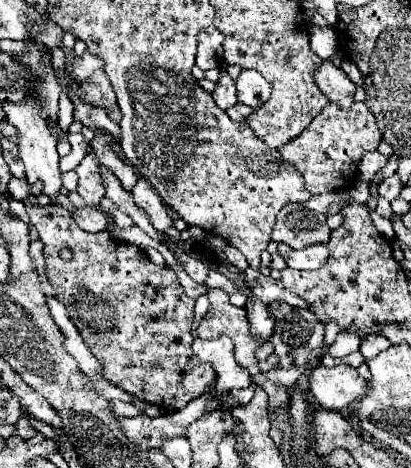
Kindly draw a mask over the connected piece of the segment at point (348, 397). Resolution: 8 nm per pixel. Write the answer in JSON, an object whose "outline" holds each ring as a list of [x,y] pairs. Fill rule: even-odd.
{"outline":[[[320,365],[310,379],[310,391],[326,411],[338,411],[368,393],[368,381],[348,365],[336,365],[332,369]]]}

